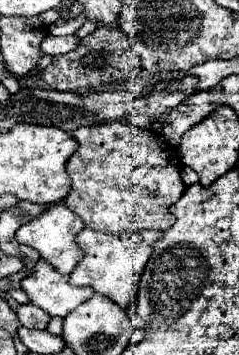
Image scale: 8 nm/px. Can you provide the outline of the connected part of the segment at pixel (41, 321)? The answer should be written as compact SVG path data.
M31 303L21 305L21 307L17 309L17 317L19 317L21 325L33 327L33 329L45 329L47 323L49 323L49 319L51 319L43 309L39 309L39 307L31 305Z

